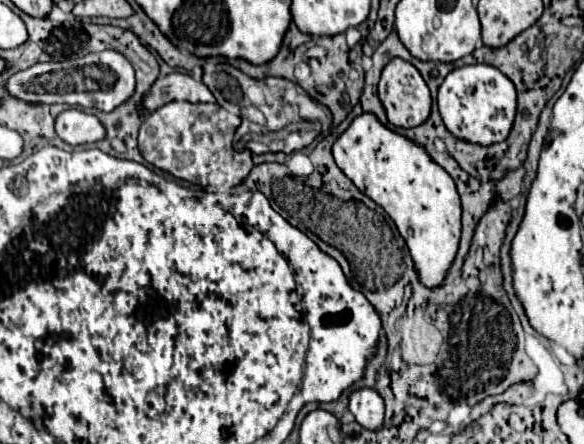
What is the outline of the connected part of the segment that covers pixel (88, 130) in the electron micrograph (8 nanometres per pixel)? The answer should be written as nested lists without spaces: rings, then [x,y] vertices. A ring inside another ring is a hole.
[[[65,110],[55,120],[55,130],[59,138],[71,146],[93,144],[105,138],[105,128],[97,116],[81,110]]]

